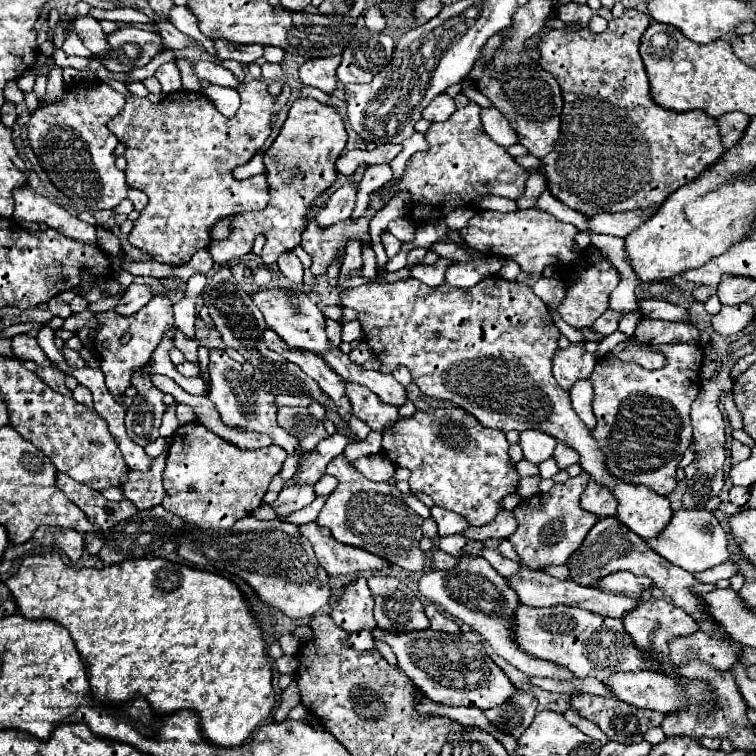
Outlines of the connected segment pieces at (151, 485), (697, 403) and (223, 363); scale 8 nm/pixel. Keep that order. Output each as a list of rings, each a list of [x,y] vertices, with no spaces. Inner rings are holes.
[[[167,453],[153,459],[151,473],[131,471],[129,477],[127,477],[127,483],[121,485],[121,489],[125,493],[125,499],[133,501],[137,509],[151,509],[153,505],[163,503],[163,499],[167,495],[167,491],[163,487],[165,457],[167,457]]]
[[[745,345],[743,349],[735,351],[729,359],[723,359],[721,363],[721,371],[717,375],[715,381],[703,381],[701,385],[701,391],[699,391],[699,397],[693,401],[693,407],[691,407],[691,419],[693,419],[693,439],[695,439],[695,447],[697,447],[697,455],[703,455],[699,459],[699,465],[697,465],[697,473],[687,481],[687,489],[685,489],[685,495],[683,495],[683,509],[703,509],[705,503],[711,499],[711,497],[717,497],[725,485],[723,481],[723,461],[725,461],[725,449],[721,445],[725,445],[725,425],[723,425],[723,415],[717,407],[719,403],[719,397],[721,393],[725,391],[731,391],[731,385],[733,381],[729,379],[729,371],[733,367],[733,363],[747,355],[751,349],[749,345]]]
[[[211,349],[209,351],[209,377],[211,377],[209,399],[219,409],[225,425],[267,433],[269,437],[273,437],[276,445],[285,449],[289,456],[301,453],[301,447],[299,447],[299,441],[295,435],[287,433],[277,423],[277,417],[275,417],[277,407],[273,403],[275,397],[271,393],[265,393],[265,389],[253,377],[247,377],[243,367],[239,363],[235,363],[223,349]]]

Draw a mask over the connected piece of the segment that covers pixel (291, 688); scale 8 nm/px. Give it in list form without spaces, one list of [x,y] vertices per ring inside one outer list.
[[[294,677],[293,682],[283,691],[281,695],[281,703],[275,711],[275,721],[285,721],[289,711],[299,703],[299,689],[297,687],[297,677]]]

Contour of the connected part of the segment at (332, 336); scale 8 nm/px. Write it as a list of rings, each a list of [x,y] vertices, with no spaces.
[[[327,319],[327,337],[329,337],[329,341],[333,341],[335,345],[341,343],[341,323],[339,323],[339,321]]]

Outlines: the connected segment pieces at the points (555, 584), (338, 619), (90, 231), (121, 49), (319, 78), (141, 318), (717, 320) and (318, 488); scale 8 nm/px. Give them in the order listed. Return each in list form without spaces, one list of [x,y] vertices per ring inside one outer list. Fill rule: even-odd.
[[[521,567],[519,575],[509,579],[509,585],[515,589],[515,593],[519,593],[519,601],[523,605],[537,605],[537,607],[571,605],[571,607],[587,609],[587,611],[597,613],[597,615],[605,615],[605,617],[625,617],[627,613],[631,613],[639,605],[637,599],[633,599],[633,597],[605,593],[605,591],[593,589],[593,587],[583,587],[583,585],[579,585],[575,581],[559,581],[559,579],[551,577],[549,573],[545,573],[545,571],[541,571],[537,575],[533,569],[527,569],[527,567]]]
[[[359,577],[357,581],[349,583],[343,589],[339,603],[331,611],[331,619],[335,625],[347,633],[355,631],[373,631],[375,617],[373,617],[373,597],[367,587],[367,581]]]
[[[29,187],[15,191],[15,219],[47,223],[51,229],[59,231],[61,235],[95,245],[95,227],[79,221],[75,215],[69,215],[63,207],[55,205],[47,197],[35,193]]]
[[[119,27],[107,39],[111,53],[107,53],[103,65],[109,71],[133,71],[137,67],[145,67],[155,55],[165,51],[163,37],[159,33],[135,27]]]
[[[341,55],[323,57],[323,59],[309,59],[299,67],[299,77],[305,85],[317,87],[325,93],[333,93],[337,89],[337,67],[339,67]]]
[[[155,295],[143,309],[139,309],[133,315],[119,315],[117,311],[109,309],[103,313],[95,313],[95,319],[99,327],[95,329],[95,339],[91,341],[91,349],[101,361],[101,371],[105,373],[105,385],[109,393],[113,397],[121,397],[125,389],[131,385],[131,373],[137,369],[143,369],[149,363],[151,353],[159,345],[163,333],[173,325],[171,301],[167,295]],[[123,331],[131,335],[131,341],[127,345],[119,343],[119,339],[123,337]]]
[[[741,303],[733,307],[723,305],[717,315],[711,315],[711,325],[715,333],[735,335],[741,333],[751,323],[753,317],[755,317],[755,307],[751,303]]]
[[[325,475],[325,477],[321,477],[321,479],[315,483],[315,493],[317,493],[317,495],[329,495],[329,493],[333,493],[333,491],[337,489],[337,485],[339,485],[339,481],[337,481],[335,477]]]

